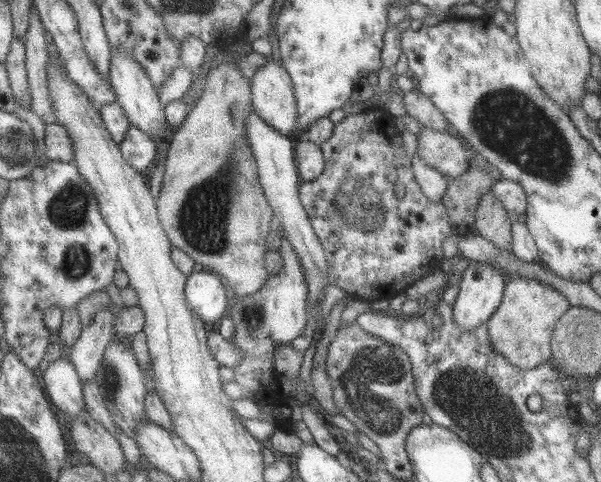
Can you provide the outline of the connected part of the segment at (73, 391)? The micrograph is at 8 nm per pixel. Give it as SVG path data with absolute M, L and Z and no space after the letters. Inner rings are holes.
M61 357L52 362L43 379L51 401L61 411L73 419L87 412L85 383L71 359Z

